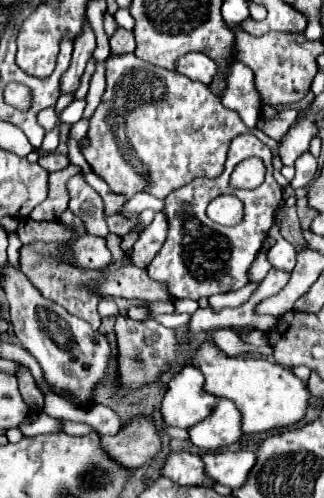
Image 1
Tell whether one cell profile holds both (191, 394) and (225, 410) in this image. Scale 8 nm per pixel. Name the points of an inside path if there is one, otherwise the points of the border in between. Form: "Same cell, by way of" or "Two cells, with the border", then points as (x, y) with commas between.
Two cells, with the border (187, 429), (191, 428), (192, 426), (195, 426), (198, 422), (204, 421), (204, 418), (207, 418), (212, 413), (212, 410), (215, 409), (217, 399)

